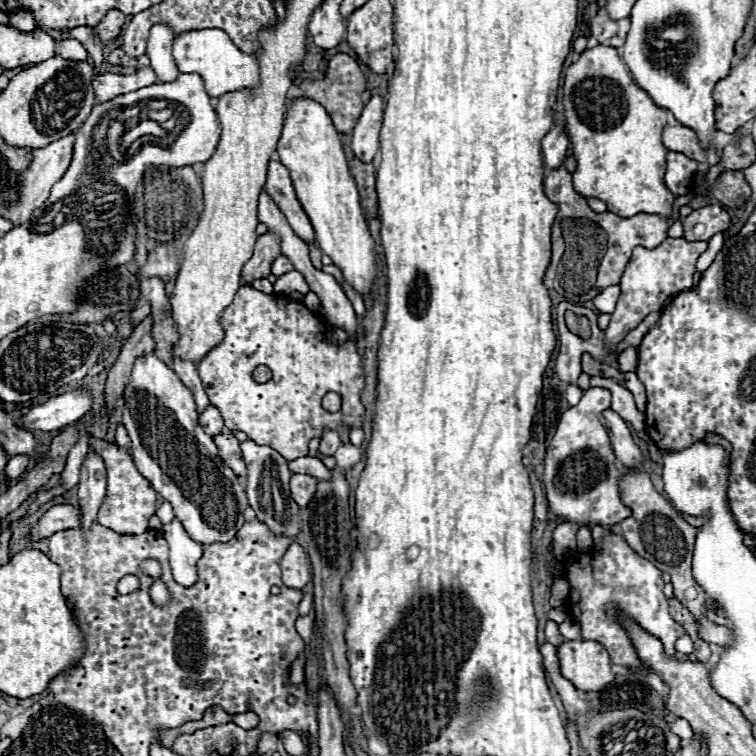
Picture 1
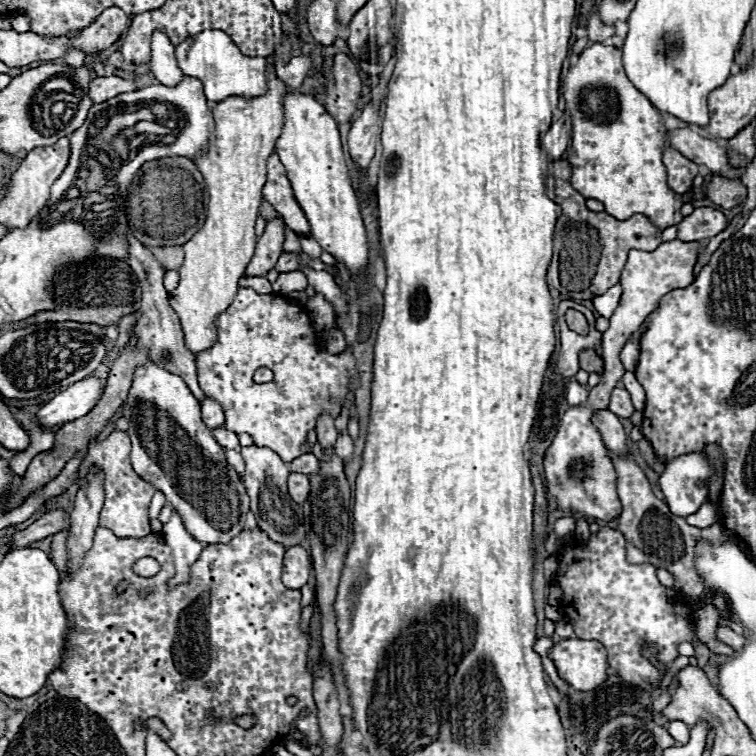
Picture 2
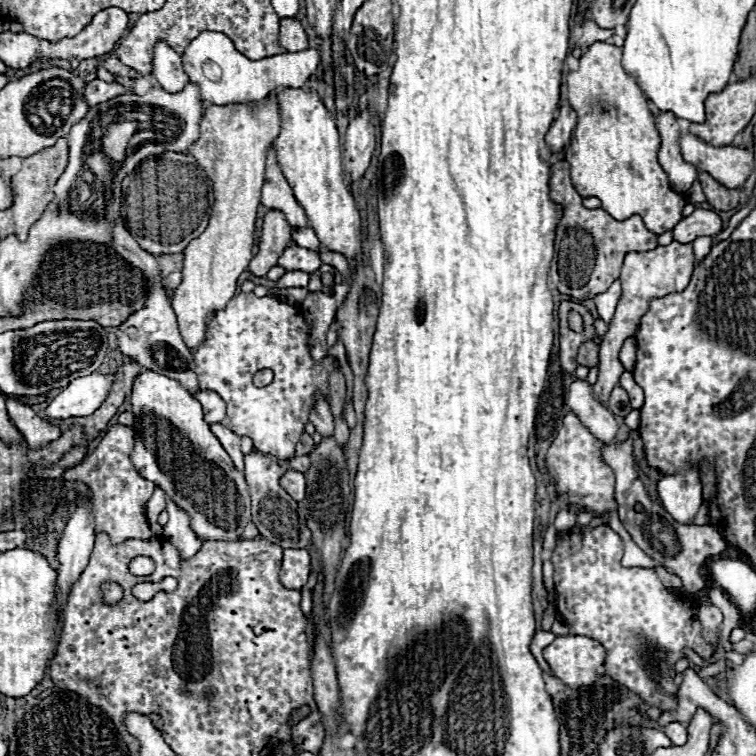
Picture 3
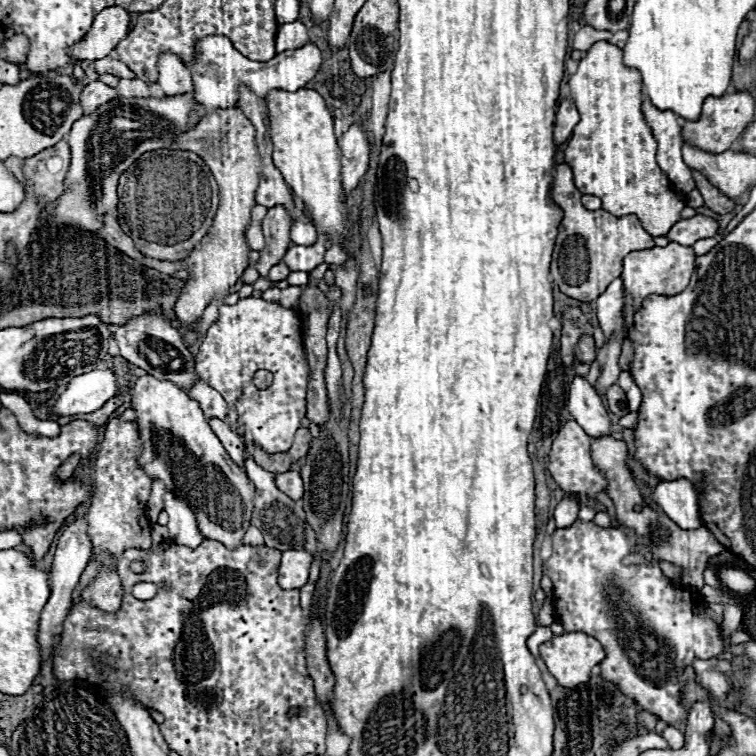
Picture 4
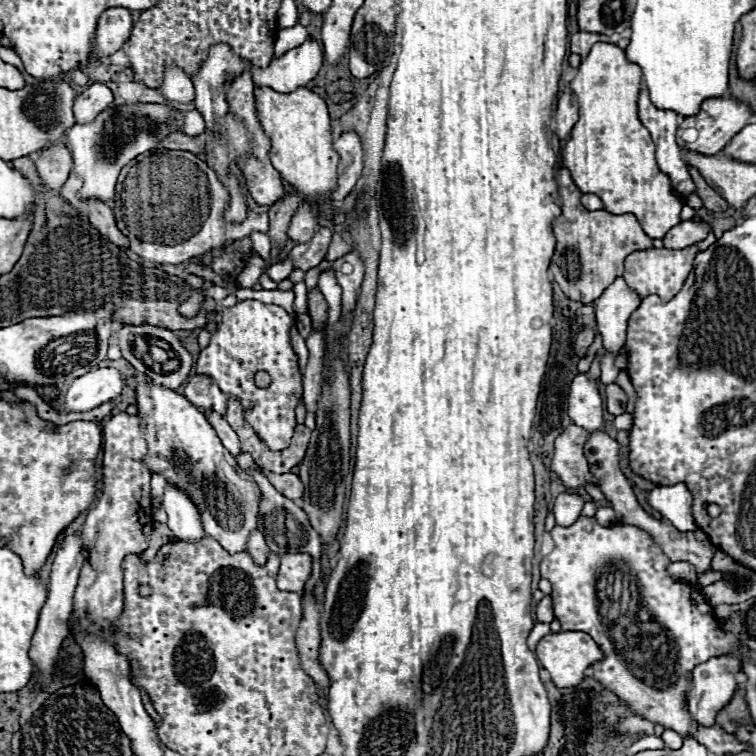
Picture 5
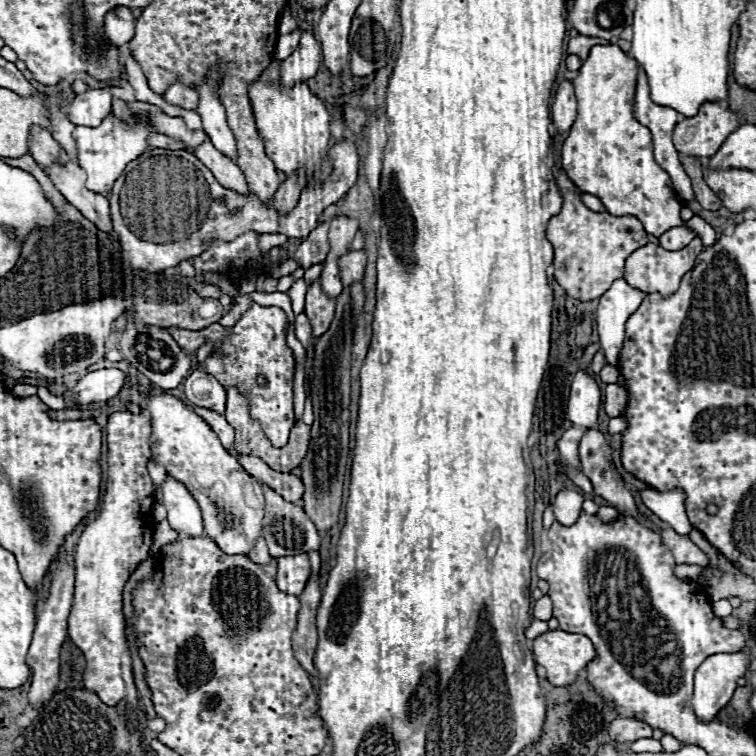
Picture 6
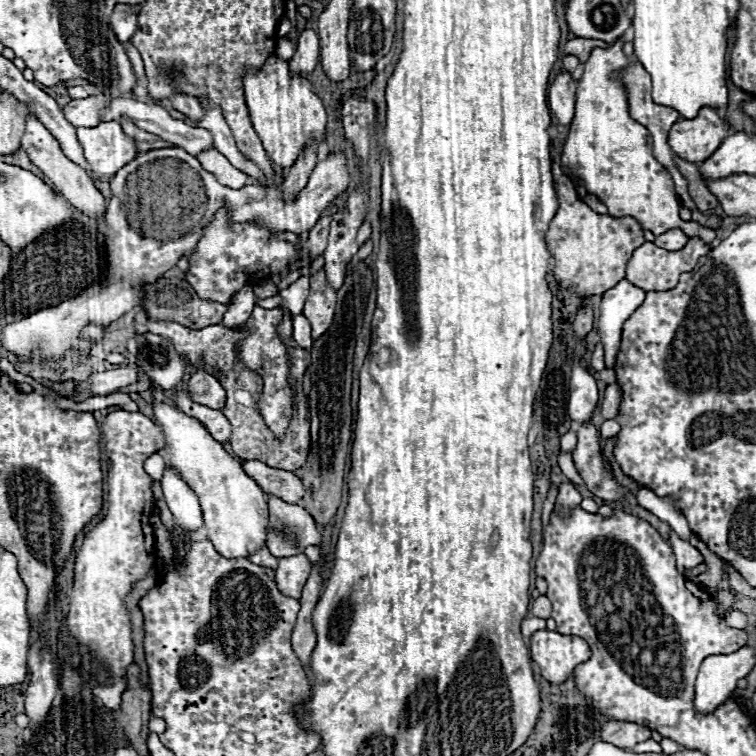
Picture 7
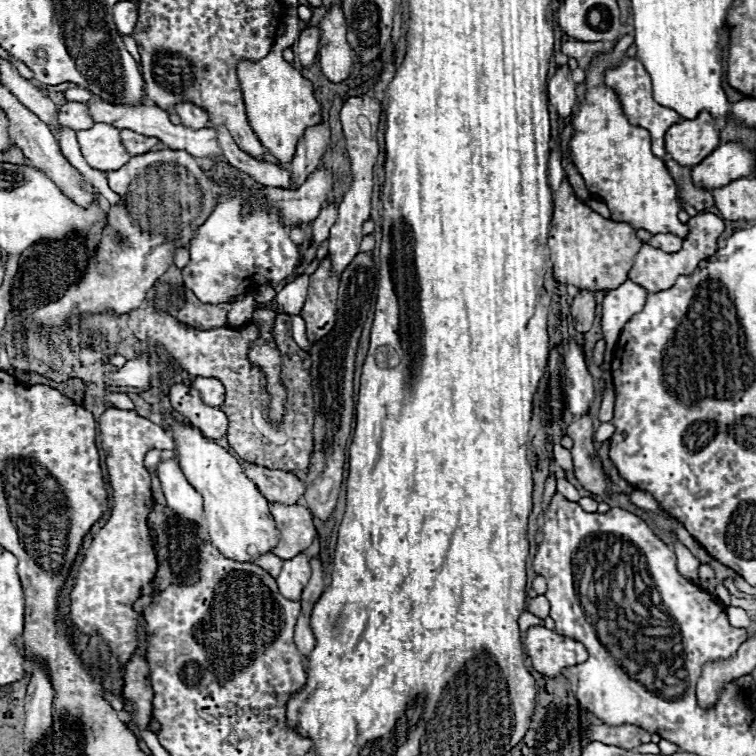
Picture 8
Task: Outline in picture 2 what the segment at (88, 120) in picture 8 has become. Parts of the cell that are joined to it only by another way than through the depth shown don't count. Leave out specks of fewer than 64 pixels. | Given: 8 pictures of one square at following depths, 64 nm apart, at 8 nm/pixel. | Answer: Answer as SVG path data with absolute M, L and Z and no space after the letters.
M98 76L90 82L90 98L94 104L100 104L122 92L132 92L138 88L140 88L140 80L124 80L118 76Z

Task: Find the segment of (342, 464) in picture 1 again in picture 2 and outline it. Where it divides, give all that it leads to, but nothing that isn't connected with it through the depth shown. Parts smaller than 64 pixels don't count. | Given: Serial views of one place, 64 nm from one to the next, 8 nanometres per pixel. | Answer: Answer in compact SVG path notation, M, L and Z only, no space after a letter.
M344 432L344 434L338 436L338 442L336 442L336 446L334 446L334 454L340 456L344 464L354 458L354 444L352 444L348 432Z

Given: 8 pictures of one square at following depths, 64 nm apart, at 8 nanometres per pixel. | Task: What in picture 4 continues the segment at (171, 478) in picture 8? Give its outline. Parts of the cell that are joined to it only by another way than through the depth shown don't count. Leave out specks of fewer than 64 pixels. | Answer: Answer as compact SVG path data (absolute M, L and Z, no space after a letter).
M172 492L164 494L164 510L170 516L166 528L174 544L188 546L188 548L196 548L198 544L202 544L204 536L198 532L194 512L184 502L180 502Z

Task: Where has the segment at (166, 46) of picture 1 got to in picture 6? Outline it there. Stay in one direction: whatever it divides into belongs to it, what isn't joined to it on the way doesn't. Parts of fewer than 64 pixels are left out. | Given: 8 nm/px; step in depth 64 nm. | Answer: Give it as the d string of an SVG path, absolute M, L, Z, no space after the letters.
M174 82L170 84L170 88L164 92L164 100L168 100L170 104L182 106L186 110L196 110L198 106L198 92L182 82Z

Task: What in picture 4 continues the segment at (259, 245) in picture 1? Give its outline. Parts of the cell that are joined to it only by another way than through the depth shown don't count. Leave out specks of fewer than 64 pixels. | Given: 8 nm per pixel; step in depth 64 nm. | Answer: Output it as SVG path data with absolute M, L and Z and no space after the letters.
M274 206L266 212L262 220L266 248L260 252L260 260L256 262L256 270L260 277L268 279L268 270L282 260L290 246L290 228L292 220L282 206Z

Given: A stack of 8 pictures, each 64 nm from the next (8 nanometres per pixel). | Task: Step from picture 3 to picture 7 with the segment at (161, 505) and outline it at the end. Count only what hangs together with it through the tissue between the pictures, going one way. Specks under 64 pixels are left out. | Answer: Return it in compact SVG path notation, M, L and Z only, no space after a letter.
M152 454L152 456L144 462L144 468L146 468L146 472L158 482L158 480L162 478L162 472L164 472L166 464L164 464L164 460L162 460L160 454Z

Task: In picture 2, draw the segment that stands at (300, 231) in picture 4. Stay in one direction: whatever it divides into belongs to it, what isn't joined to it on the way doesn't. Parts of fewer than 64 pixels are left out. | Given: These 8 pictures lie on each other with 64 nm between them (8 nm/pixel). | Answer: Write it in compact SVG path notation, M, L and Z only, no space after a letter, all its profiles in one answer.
M300 236L300 242L302 242L302 248L304 252L312 258L312 260L318 260L320 254L322 254L322 248L318 246L318 242L312 238L312 236Z

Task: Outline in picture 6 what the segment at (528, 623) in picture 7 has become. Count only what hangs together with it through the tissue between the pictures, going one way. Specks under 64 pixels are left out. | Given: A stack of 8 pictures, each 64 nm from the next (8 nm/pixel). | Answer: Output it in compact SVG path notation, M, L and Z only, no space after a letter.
M532 620L532 624L530 624L530 628L526 630L526 638L532 642L532 640L536 640L542 632L546 632L548 630L548 624L546 622L542 622L542 620Z

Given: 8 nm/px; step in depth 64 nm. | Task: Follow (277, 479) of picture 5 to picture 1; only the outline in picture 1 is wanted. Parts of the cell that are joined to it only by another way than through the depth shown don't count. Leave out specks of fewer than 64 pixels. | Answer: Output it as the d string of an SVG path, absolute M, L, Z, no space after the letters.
M292 474L290 478L290 496L298 502L300 508L306 508L306 504L314 498L318 486L318 478L310 474Z

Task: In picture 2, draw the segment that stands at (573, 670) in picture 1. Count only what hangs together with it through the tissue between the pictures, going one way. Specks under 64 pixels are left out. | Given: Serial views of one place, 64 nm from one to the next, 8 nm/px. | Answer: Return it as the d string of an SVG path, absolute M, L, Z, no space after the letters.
M566 638L556 642L548 656L554 660L560 678L574 690L598 688L608 676L606 648L596 640Z

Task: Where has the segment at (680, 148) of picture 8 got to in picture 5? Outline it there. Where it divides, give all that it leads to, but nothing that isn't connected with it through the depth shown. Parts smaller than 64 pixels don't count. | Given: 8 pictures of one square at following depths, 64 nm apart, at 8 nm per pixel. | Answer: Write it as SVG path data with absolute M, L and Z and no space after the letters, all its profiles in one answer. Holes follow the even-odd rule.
M710 98L702 104L700 108L700 114L692 116L692 118L684 118L682 126L678 128L678 134L676 134L676 142L680 148L686 148L686 150L692 150L692 152L700 152L700 154L718 154L722 152L722 148L726 148L726 144L730 144L730 140L748 124L748 118L752 116L752 110L746 102L740 102L736 98ZM688 128L694 128L696 130L696 140L694 142L686 142L682 140L682 134L684 130Z

